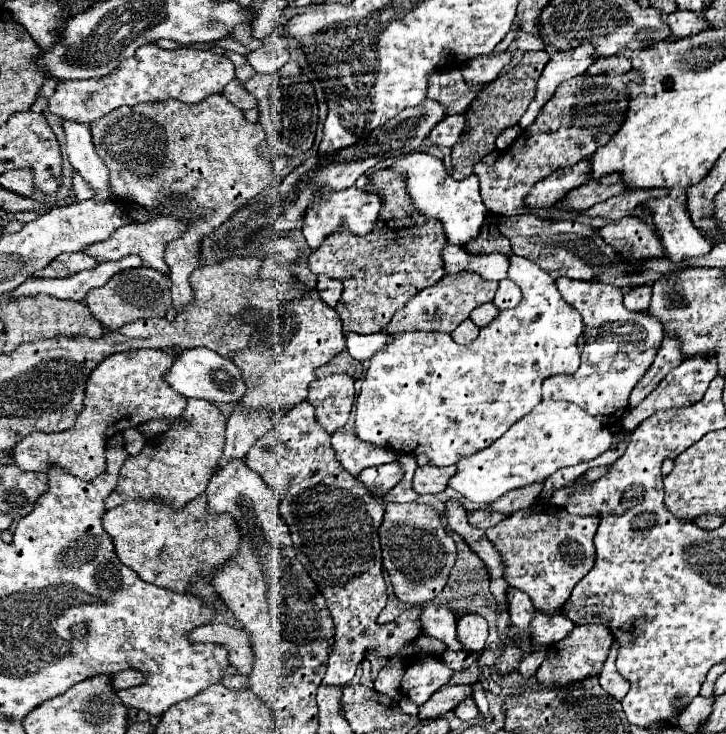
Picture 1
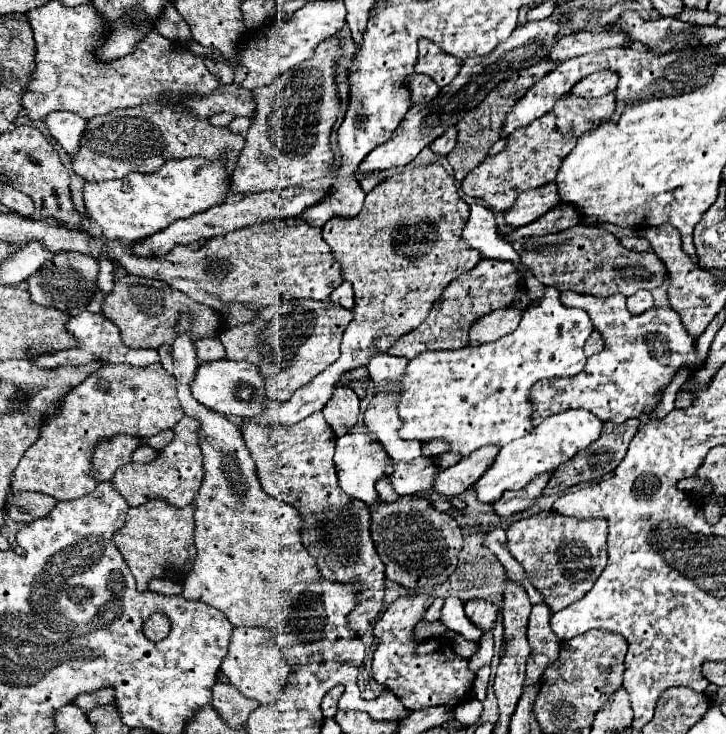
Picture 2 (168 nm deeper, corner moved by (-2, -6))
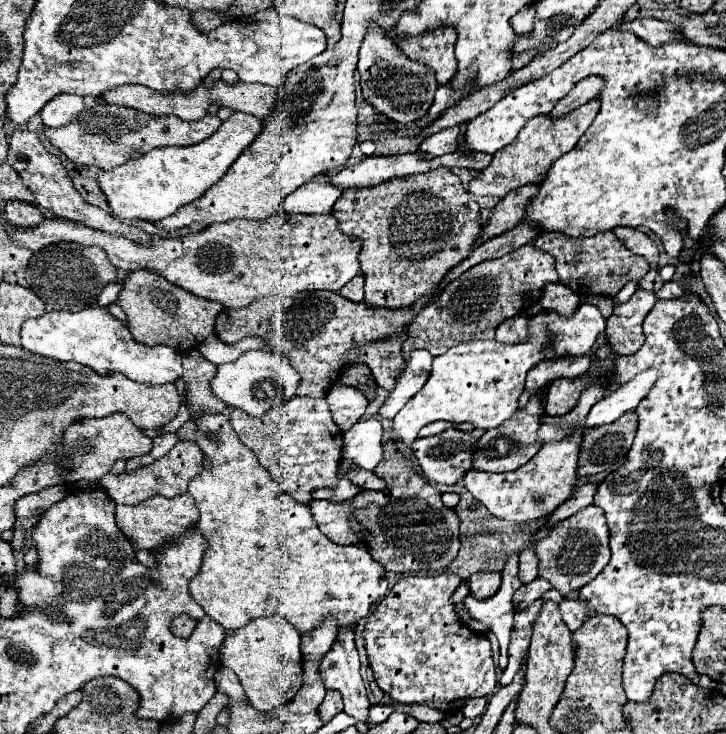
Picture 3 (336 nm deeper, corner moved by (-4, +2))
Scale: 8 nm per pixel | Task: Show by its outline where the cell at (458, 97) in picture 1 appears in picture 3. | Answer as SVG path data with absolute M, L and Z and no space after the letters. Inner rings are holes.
M375 25L369 27L369 33L363 39L363 45L359 49L357 69L359 69L363 99L371 107L375 107L377 113L403 125L409 125L415 119L421 119L429 111L435 91L439 87L435 79L435 71L431 71L431 67L409 61L407 55L395 43L391 43L391 39L385 37L385 33L377 29Z

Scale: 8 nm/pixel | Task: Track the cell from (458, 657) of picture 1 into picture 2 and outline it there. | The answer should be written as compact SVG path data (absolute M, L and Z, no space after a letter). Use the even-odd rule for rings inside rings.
M495 623L489 630L489 633L485 633L485 635L481 637L481 641L479 641L479 651L469 659L469 665L467 665L467 667L469 667L471 673L477 673L483 665L489 665L489 663L491 663L491 659L493 659L495 654L493 638L494 627Z

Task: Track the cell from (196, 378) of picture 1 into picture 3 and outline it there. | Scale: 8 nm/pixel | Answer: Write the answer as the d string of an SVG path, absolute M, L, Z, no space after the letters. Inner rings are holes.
M247 351L239 359L219 365L219 373L211 381L213 393L231 407L239 407L253 417L261 417L273 407L283 405L295 397L299 385L299 371L291 367L291 361L285 355L271 351Z

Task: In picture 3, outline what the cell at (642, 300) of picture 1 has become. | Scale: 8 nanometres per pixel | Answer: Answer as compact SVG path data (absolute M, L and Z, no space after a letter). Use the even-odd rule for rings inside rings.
M635 291L633 297L617 305L606 321L607 343L619 355L633 355L643 345L643 319L655 305L651 291Z

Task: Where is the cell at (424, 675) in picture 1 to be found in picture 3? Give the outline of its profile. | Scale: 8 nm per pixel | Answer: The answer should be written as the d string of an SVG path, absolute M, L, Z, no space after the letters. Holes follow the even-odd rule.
M443 571L433 577L403 577L399 579L387 597L383 597L373 613L367 619L363 639L365 651L369 657L369 667L373 669L373 677L383 693L387 693L395 703L403 705L427 705L431 709L439 709L443 713L459 711L467 699L485 697L497 685L495 663L491 657L491 643L485 635L479 635L467 629L455 611L451 595L463 581L459 575Z

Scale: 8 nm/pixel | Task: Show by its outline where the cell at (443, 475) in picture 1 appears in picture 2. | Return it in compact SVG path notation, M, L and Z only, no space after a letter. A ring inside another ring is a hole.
M495 445L481 447L479 451L473 451L473 455L463 457L457 465L445 471L439 471L437 479L433 479L433 491L447 499L457 497L487 471L487 467L493 463L497 453L499 453L499 447Z

